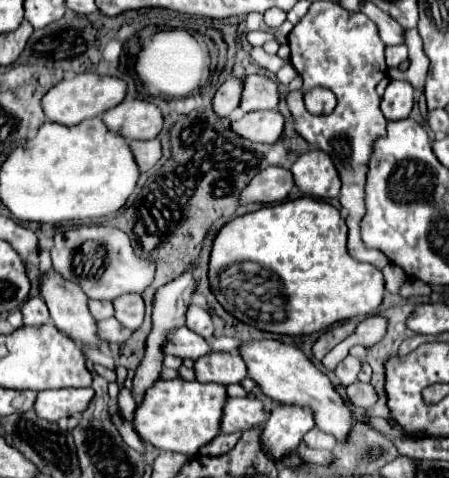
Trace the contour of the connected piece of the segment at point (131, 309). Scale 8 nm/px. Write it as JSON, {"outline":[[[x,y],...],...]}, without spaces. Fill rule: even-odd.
{"outline":[[[123,295],[113,301],[115,305],[115,317],[129,329],[139,329],[145,317],[145,301],[141,295]]]}

